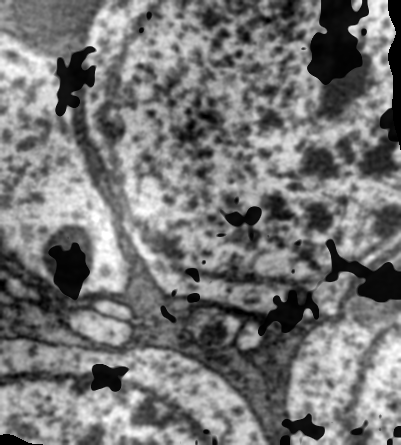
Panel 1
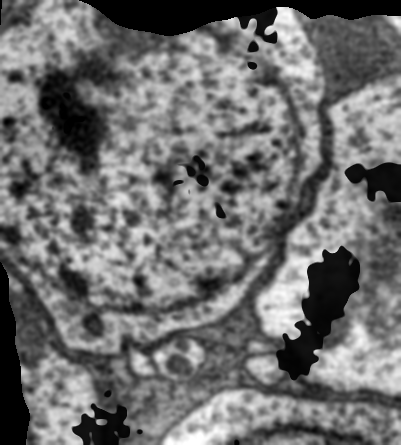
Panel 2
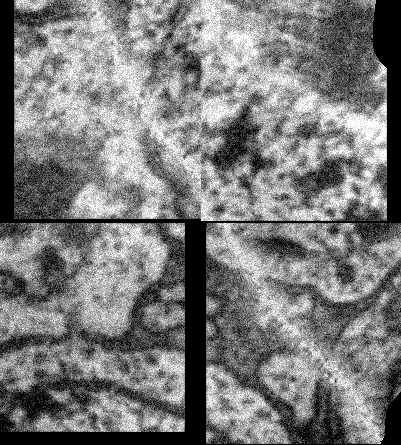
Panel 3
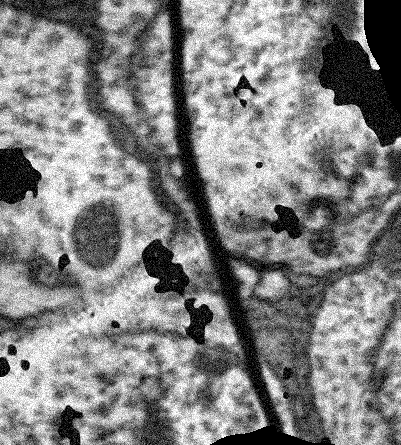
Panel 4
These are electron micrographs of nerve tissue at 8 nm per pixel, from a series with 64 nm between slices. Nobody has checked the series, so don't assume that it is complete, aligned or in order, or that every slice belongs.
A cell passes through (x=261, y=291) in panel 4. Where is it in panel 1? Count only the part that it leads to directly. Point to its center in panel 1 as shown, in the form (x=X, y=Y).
(x=251, y=338)

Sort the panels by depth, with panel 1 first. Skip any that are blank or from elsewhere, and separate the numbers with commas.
1, 4, 2, 3

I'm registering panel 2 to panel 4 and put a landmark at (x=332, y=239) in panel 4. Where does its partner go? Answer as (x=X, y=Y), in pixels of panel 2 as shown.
(x=86, y=319)

